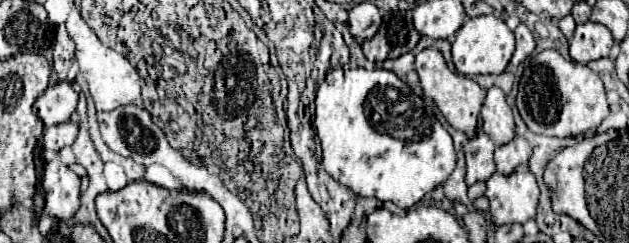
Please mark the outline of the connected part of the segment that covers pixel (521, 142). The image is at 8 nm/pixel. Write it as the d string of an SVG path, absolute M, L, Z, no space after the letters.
M517 136L509 144L499 146L495 150L495 164L497 164L499 174L511 174L515 166L527 164L529 158L531 158L531 148L523 136Z

